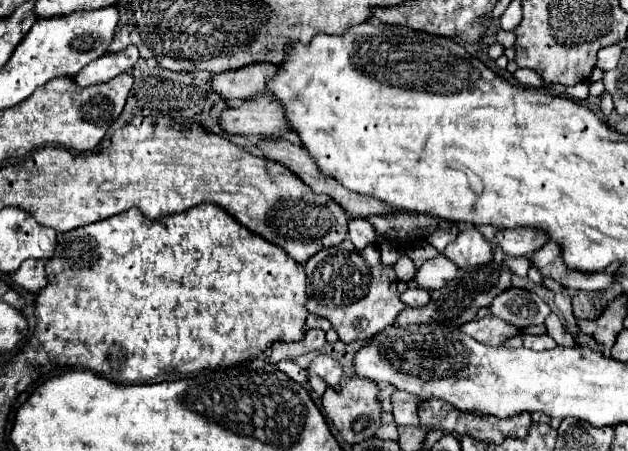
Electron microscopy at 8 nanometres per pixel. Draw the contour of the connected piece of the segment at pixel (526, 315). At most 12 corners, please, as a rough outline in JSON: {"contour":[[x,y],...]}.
{"contour":[[511,287],[491,313],[519,329],[543,325],[549,305],[533,291]]}

